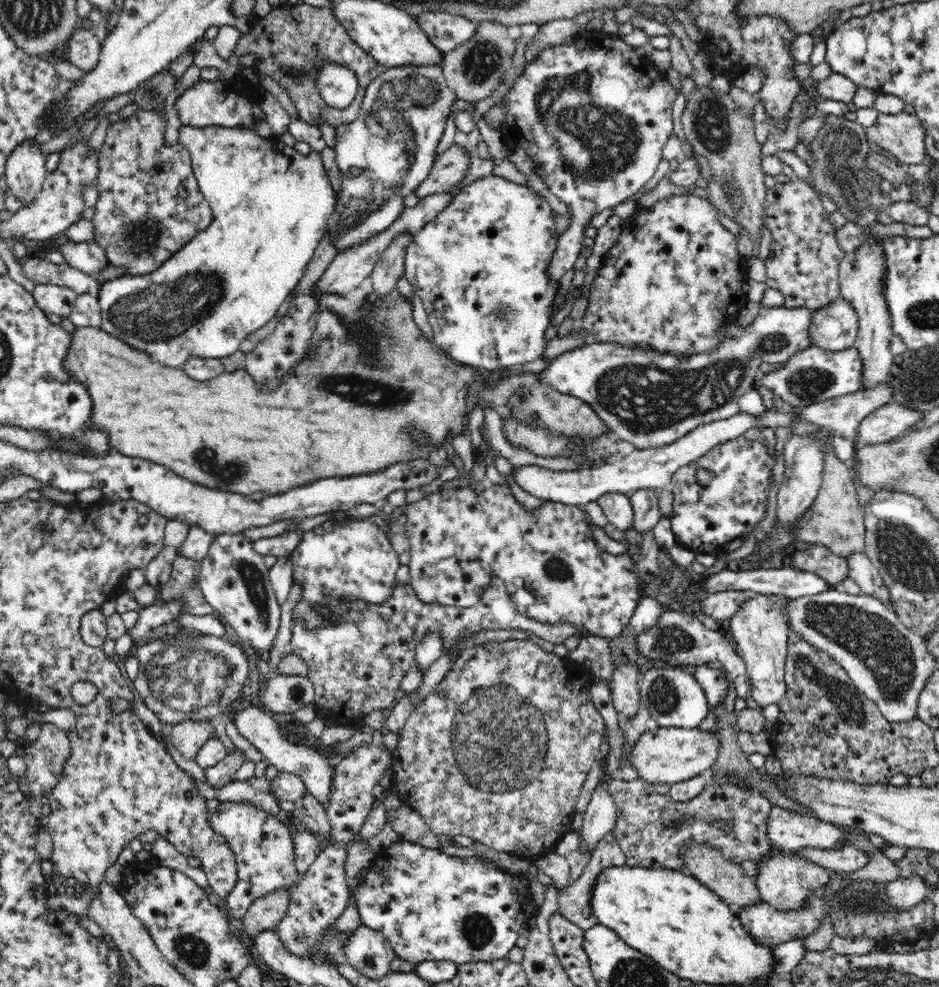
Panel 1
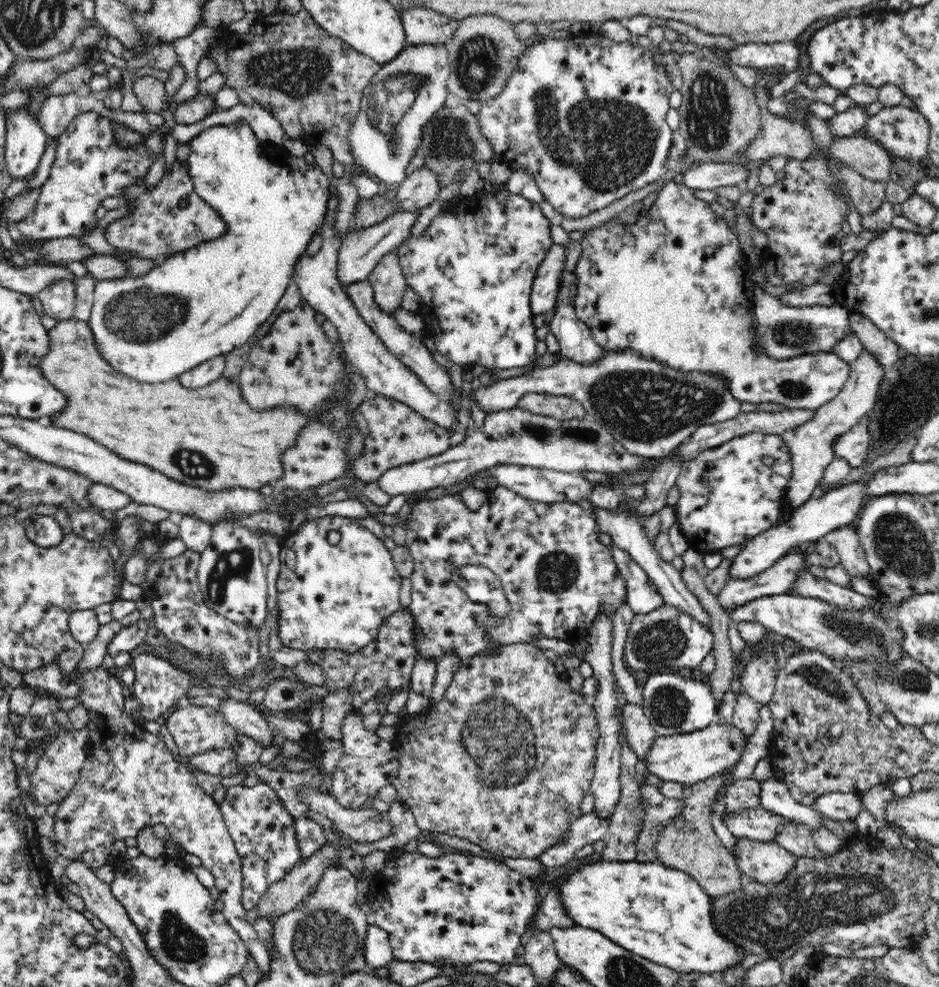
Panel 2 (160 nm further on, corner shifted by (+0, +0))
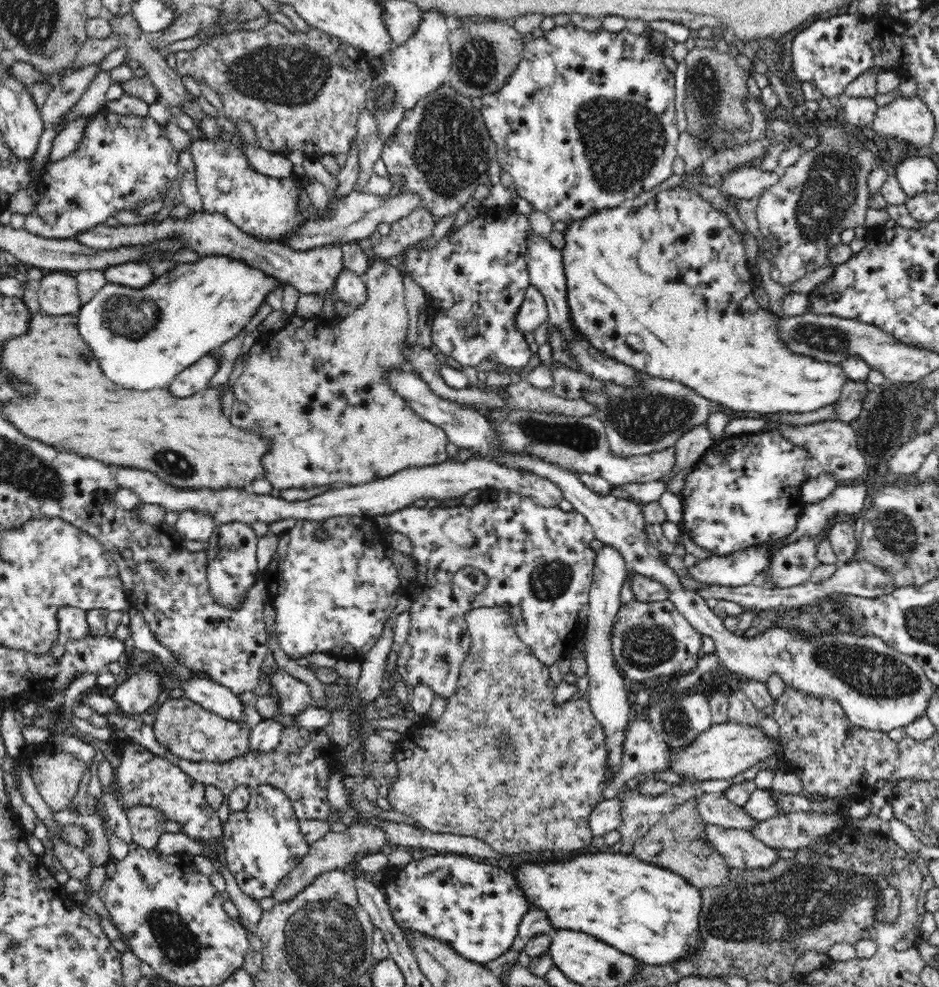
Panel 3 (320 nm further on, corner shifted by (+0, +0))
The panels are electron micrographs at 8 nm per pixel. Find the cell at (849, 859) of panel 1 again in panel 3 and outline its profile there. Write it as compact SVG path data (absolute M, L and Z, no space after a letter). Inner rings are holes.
M812 810L807 813L786 814L786 816L778 814L757 822L748 831L770 848L798 850L798 848L806 848L816 839L842 827L844 822L845 819L833 812Z

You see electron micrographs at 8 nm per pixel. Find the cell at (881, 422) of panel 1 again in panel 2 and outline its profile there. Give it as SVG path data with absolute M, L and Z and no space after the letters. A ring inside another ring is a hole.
M863 417L856 426L838 436L832 444L834 457L846 459L850 468L862 466L868 450L868 419Z

